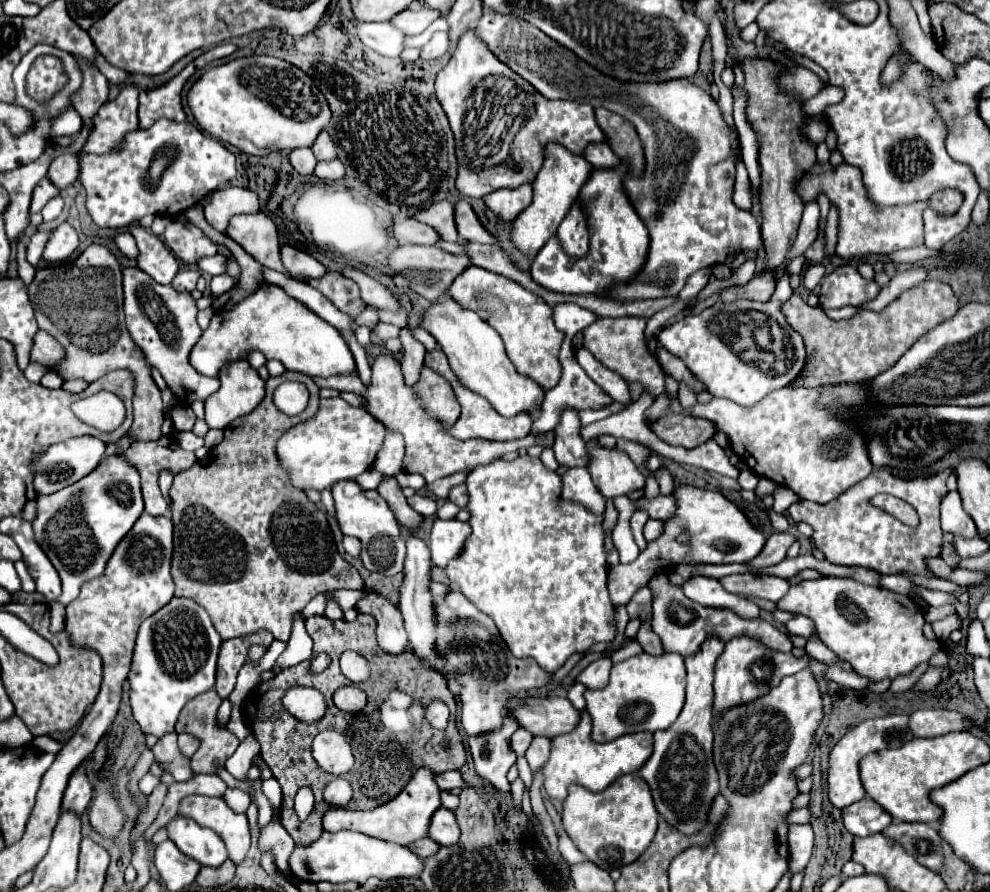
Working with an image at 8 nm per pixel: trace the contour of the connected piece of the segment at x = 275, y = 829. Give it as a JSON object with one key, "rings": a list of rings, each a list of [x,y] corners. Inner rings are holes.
{"rings":[[[273,817],[273,821],[261,831],[261,837],[259,837],[259,847],[261,851],[267,851],[271,849],[273,855],[275,855],[275,861],[277,861],[277,867],[291,875],[289,871],[289,857],[295,849],[295,841],[291,839],[291,835],[283,829],[283,825]]]}

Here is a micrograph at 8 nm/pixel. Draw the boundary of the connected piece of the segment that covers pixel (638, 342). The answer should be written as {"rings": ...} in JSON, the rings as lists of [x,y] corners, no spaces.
{"rings":[[[597,317],[597,321],[593,321],[583,331],[583,347],[589,349],[605,367],[623,375],[627,383],[641,381],[647,391],[651,391],[653,395],[659,395],[665,389],[665,379],[663,379],[659,363],[653,359],[653,355],[645,347],[645,341],[643,341],[645,323],[647,319],[643,317],[617,317],[617,319]]]}

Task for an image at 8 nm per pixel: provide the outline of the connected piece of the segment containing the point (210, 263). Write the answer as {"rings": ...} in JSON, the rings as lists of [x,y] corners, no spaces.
{"rings":[[[213,255],[213,257],[201,257],[199,259],[199,269],[203,267],[203,273],[207,275],[221,275],[225,273],[225,255]]]}

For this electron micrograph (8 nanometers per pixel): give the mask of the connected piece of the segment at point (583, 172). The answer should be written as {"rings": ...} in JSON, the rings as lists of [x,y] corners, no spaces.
{"rings":[[[555,143],[545,145],[545,159],[541,171],[533,181],[533,189],[535,189],[533,203],[513,221],[511,237],[519,251],[523,251],[525,255],[537,255],[537,251],[547,243],[547,239],[557,231],[559,221],[563,221],[563,217],[567,215],[567,209],[571,209],[591,169],[593,167],[583,157],[575,157],[573,153],[567,153],[561,145]]]}

